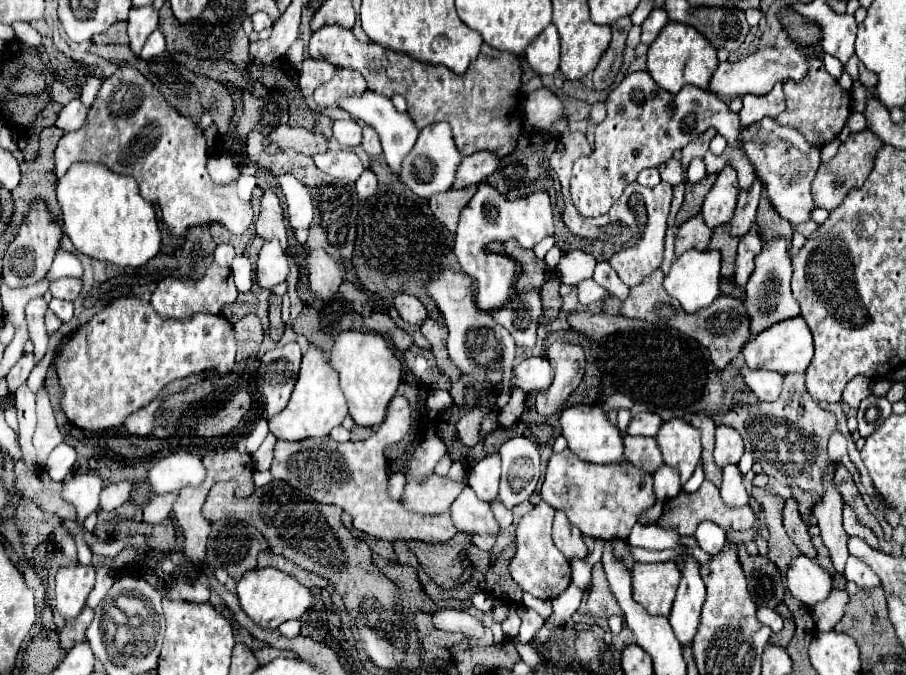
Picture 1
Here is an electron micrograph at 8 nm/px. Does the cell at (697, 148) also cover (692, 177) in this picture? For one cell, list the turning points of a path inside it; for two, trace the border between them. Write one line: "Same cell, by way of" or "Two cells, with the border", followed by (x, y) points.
Two cells, with the border (685, 169), (689, 166), (689, 163), (693, 161), (693, 159), (703, 158)

